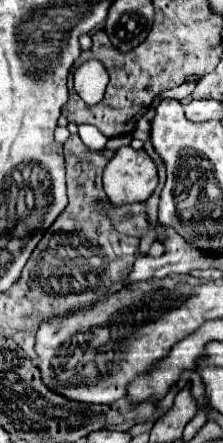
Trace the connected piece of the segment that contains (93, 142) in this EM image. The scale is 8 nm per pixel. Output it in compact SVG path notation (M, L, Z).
M90 124L78 126L78 136L82 138L82 142L84 142L92 152L94 152L94 150L102 152L104 146L106 146L106 142L108 142L108 138L106 138L98 128L94 128L94 126L90 126Z

